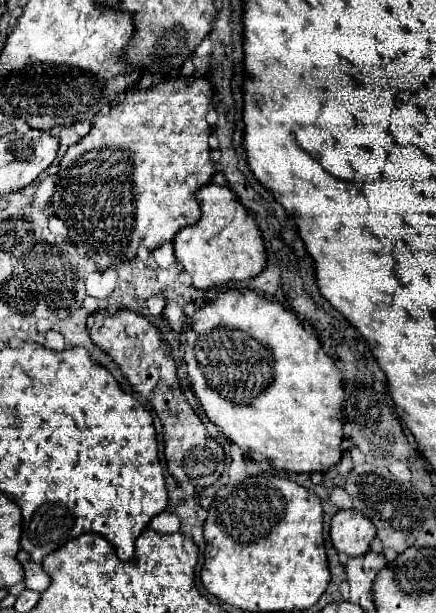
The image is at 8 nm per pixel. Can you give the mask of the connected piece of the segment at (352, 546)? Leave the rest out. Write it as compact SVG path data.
M341 509L331 519L329 535L337 553L359 557L369 551L369 543L375 537L375 527L361 511Z

